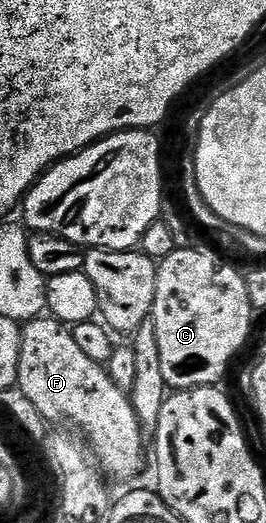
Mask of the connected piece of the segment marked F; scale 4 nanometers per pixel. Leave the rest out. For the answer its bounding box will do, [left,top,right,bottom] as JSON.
[16,317,148,480]

